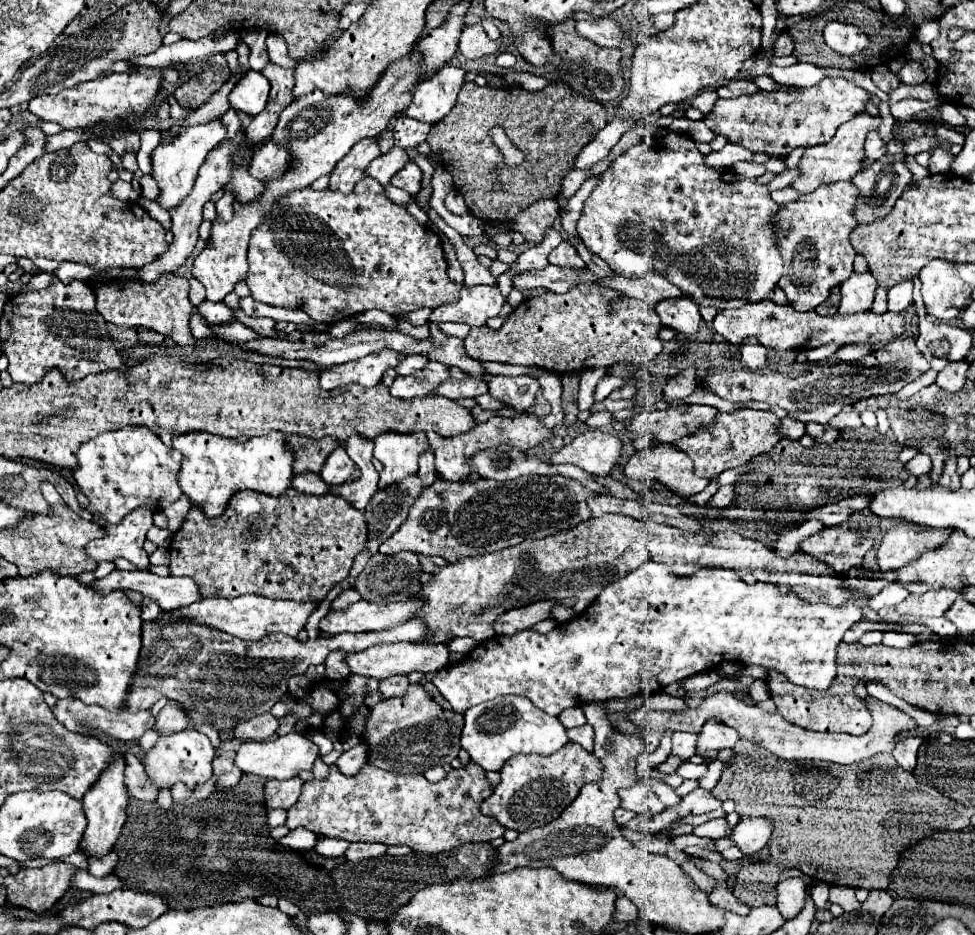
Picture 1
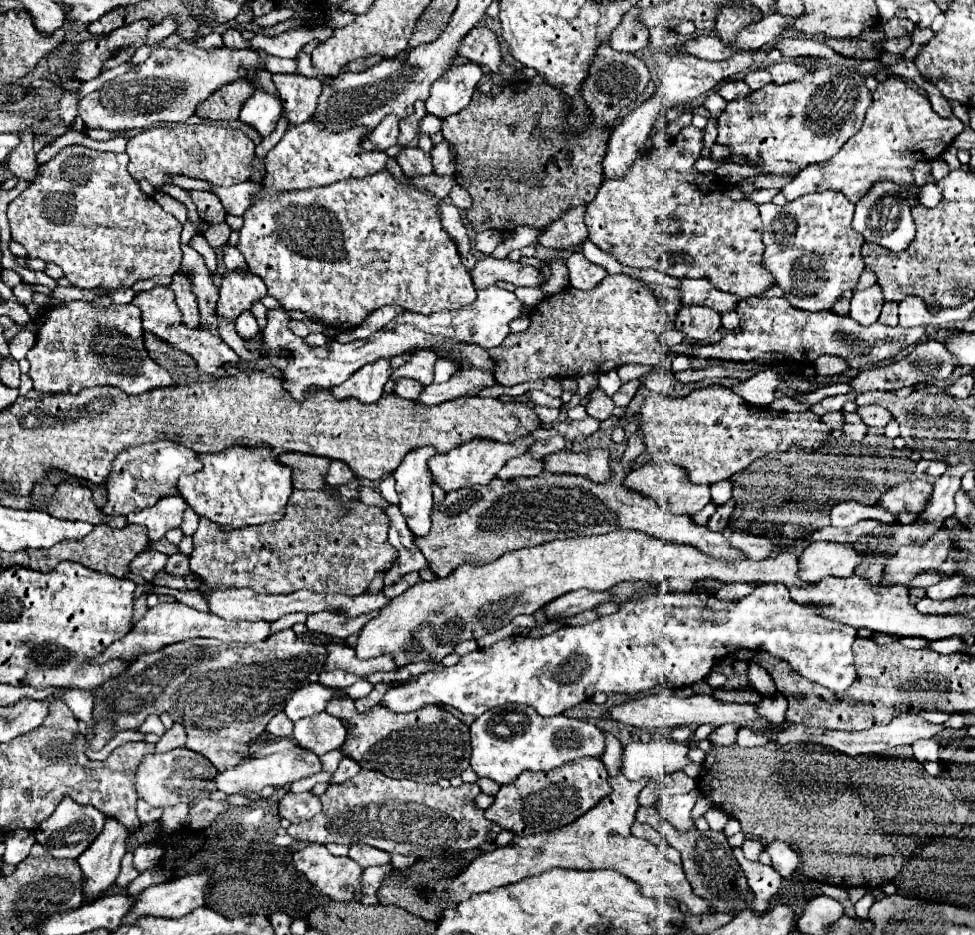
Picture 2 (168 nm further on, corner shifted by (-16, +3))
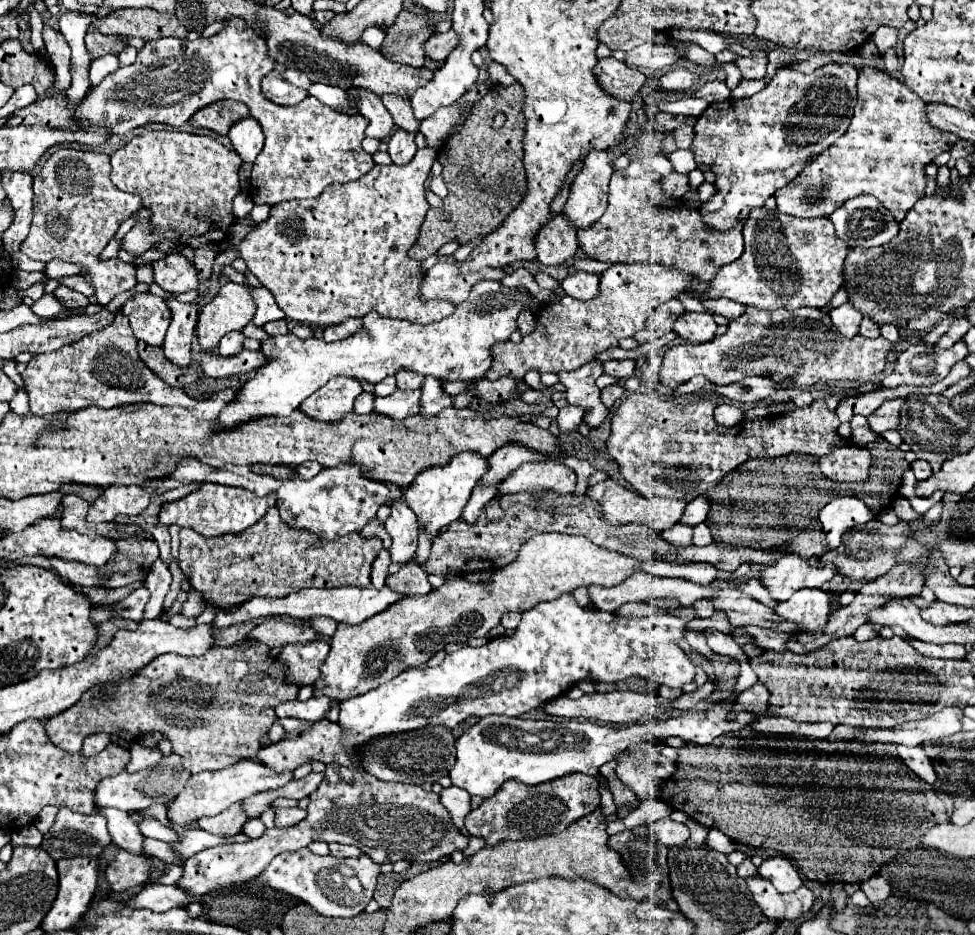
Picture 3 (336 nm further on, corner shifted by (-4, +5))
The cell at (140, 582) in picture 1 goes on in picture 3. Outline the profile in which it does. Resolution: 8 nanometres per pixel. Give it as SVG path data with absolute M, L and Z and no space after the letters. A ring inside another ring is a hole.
M346 586L346 588L308 588L308 590L300 590L296 594L290 594L286 598L278 598L278 600L268 600L268 598L252 598L250 602L244 602L242 608L232 608L232 610L218 610L216 612L216 620L214 626L218 628L228 628L246 620L256 620L256 618L266 618L272 614L288 614L294 618L312 618L312 616L328 616L336 622L348 622L348 624L360 624L368 618L372 618L378 612L384 612L386 608L390 608L394 602L398 602L402 598L402 594L390 590L388 586L384 586L382 590L376 590L372 586L368 588L356 588L356 586Z

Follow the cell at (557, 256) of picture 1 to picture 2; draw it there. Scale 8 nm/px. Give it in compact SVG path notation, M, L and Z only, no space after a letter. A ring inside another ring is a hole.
M580 250L572 252L568 256L566 264L568 264L568 270L570 270L570 284L574 288L580 288L580 290L594 288L606 276L606 270L600 268L600 266L596 266L596 264L592 264L590 260L586 260Z

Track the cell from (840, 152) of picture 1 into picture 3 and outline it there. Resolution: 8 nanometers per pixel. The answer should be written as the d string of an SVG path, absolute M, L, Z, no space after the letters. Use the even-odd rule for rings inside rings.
M862 66L858 70L858 100L848 130L830 148L816 156L788 186L776 192L778 212L796 218L822 218L830 216L836 208L840 208L854 196L872 194L894 216L894 220L900 222L906 212L926 194L926 166L940 152L948 152L956 142L958 140L954 134L932 130L932 126L924 122L924 102L920 96L912 94L912 90L904 86L904 82L896 80L880 68Z

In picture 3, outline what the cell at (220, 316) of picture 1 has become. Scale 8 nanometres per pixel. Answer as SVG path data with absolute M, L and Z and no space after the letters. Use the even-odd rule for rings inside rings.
M232 332L226 334L220 344L218 344L218 354L220 356L236 356L242 350L242 342L244 342L244 334L242 332Z

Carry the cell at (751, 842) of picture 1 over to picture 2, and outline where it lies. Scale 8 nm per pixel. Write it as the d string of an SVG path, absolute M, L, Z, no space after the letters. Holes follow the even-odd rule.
M770 842L764 850L770 854L774 870L776 870L782 878L786 878L786 880L792 878L792 874L794 874L796 868L798 868L798 862L800 862L798 854L796 854L786 842Z

